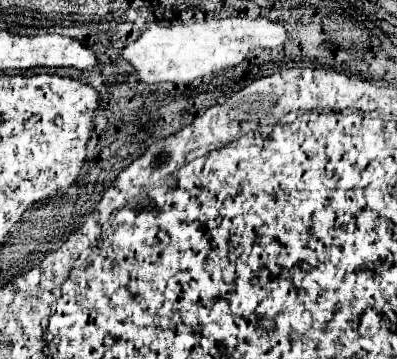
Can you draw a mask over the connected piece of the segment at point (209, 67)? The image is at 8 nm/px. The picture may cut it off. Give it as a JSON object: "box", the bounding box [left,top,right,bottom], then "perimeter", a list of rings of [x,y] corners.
{"box":[122,16,288,84],"perimeter":[[[268,16],[258,18],[226,18],[210,20],[206,24],[180,24],[180,26],[160,26],[150,24],[150,28],[132,44],[122,50],[122,56],[136,68],[138,78],[148,84],[174,82],[190,84],[196,78],[212,76],[218,70],[232,68],[240,64],[248,52],[256,48],[276,48],[288,40],[288,30],[282,22],[274,22]]]}

